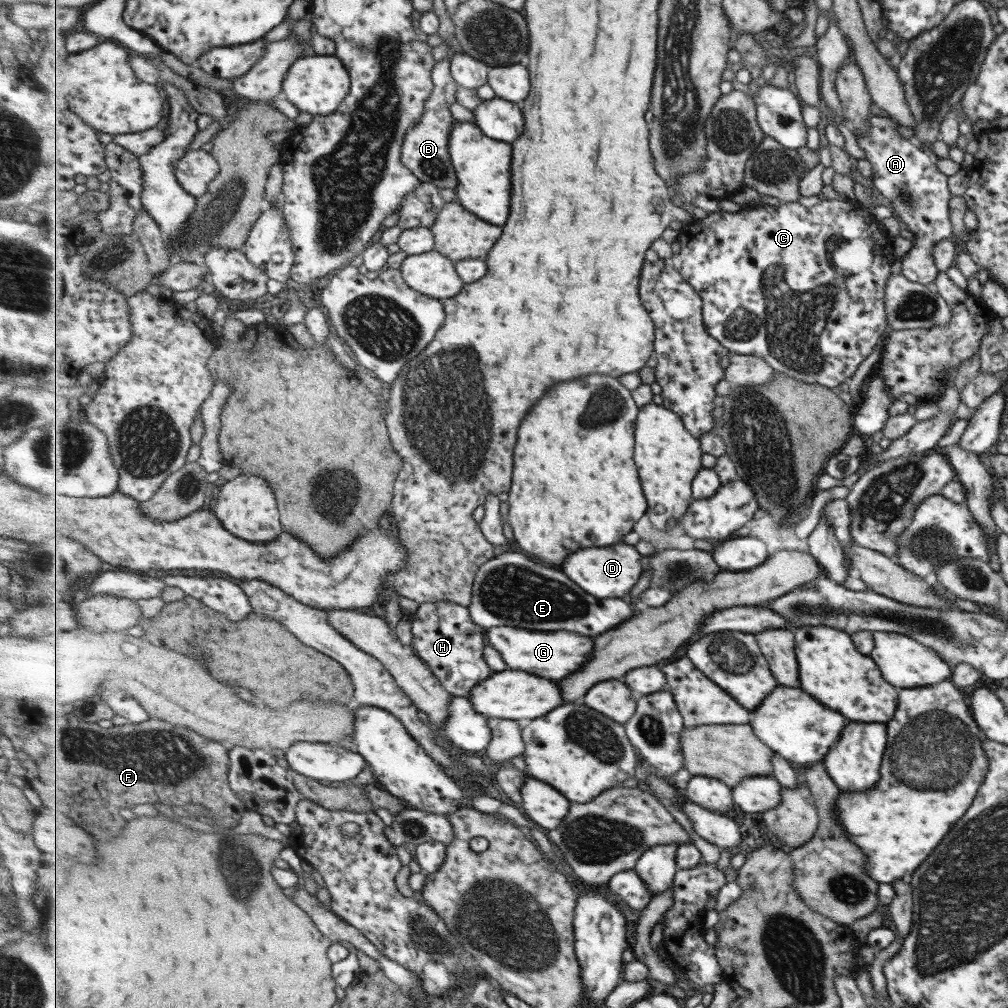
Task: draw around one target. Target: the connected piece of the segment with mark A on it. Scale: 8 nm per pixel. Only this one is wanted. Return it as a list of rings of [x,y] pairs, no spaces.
[[[869,116],[869,124],[863,136],[856,138],[857,146],[865,155],[864,160],[868,160],[871,166],[871,188],[877,190],[893,208],[893,214],[904,224],[904,234],[910,236],[910,250],[900,259],[900,273],[908,280],[922,285],[929,284],[935,280],[938,273],[937,267],[931,260],[931,251],[937,243],[951,239],[952,224],[948,217],[948,200],[950,194],[947,188],[947,176],[941,174],[936,168],[934,159],[930,158],[927,153],[920,150],[913,140],[905,140],[896,135],[895,123],[890,118],[883,116]]]

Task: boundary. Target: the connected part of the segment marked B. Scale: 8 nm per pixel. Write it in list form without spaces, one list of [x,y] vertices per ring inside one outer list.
[[[448,47],[448,56],[433,67],[432,77],[435,82],[434,91],[425,104],[425,116],[417,124],[417,127],[411,128],[408,135],[405,136],[404,147],[402,148],[402,160],[405,167],[415,174],[422,182],[435,184],[438,188],[457,188],[459,180],[456,169],[449,153],[449,142],[453,128],[457,121],[453,119],[453,114],[449,111],[449,106],[457,102],[458,82],[452,75],[452,57],[456,54],[453,47]]]

